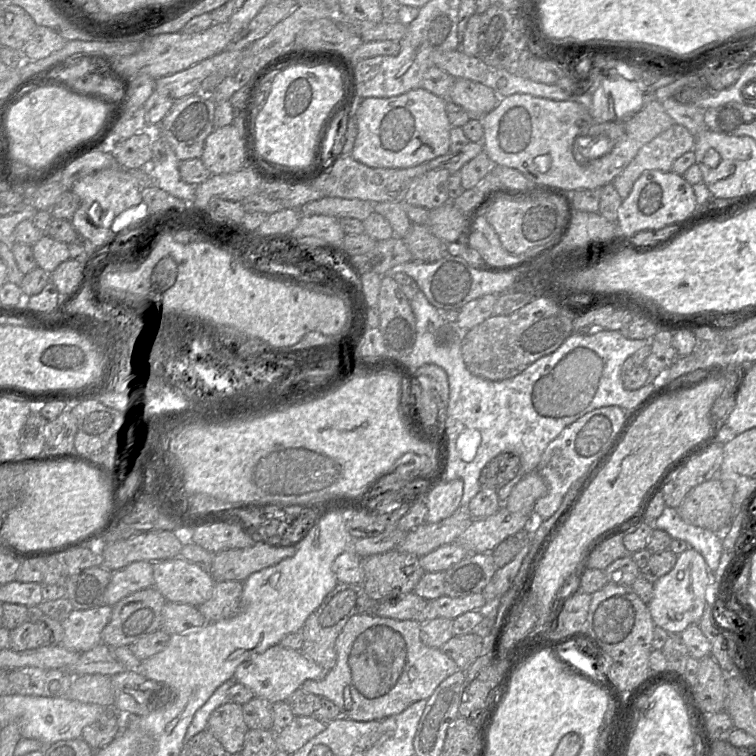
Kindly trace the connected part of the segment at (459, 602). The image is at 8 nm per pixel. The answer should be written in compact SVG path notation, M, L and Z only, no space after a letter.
M480 593L465 597L449 597L442 595L437 599L428 600L428 620L444 617L455 619L461 614L472 610L485 610L487 600Z

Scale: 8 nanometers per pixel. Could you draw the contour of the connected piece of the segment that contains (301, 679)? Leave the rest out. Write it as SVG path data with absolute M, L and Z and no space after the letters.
M274 645L261 654L242 662L235 671L234 680L249 688L255 697L271 703L285 702L307 680L322 680L328 671L308 658L302 651Z

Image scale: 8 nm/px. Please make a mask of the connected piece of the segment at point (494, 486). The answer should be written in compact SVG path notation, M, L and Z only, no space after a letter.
M506 452L496 456L481 471L481 489L498 491L517 476L520 466L521 459L515 453Z

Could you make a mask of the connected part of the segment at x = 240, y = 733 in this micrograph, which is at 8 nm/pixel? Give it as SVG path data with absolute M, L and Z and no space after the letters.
M227 702L219 706L210 715L207 730L222 744L227 754L241 753L249 730L242 705Z

